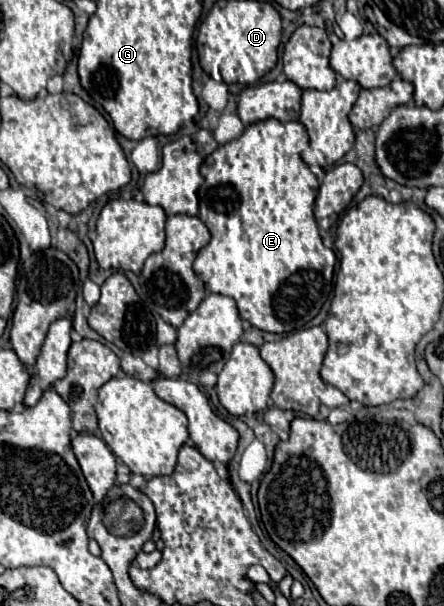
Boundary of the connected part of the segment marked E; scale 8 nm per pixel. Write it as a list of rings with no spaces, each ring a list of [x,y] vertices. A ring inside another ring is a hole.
[[[269,118],[247,126],[241,138],[219,146],[201,166],[205,182],[199,188],[199,218],[209,228],[211,240],[199,250],[193,270],[205,282],[207,292],[233,298],[241,318],[265,332],[287,334],[301,330],[319,314],[333,288],[335,254],[323,246],[313,218],[319,182],[301,160],[301,150],[307,144],[309,136],[301,122],[279,122]]]

